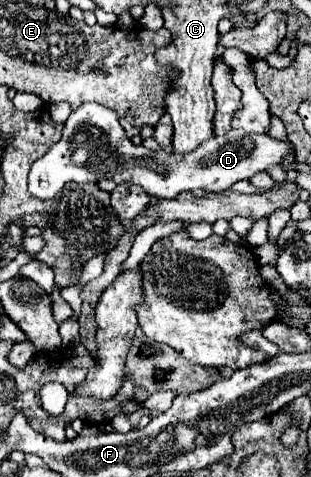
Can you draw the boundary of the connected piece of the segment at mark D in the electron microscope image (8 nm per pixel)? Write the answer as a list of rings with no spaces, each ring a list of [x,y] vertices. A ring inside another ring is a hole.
[[[85,103],[71,111],[61,141],[33,163],[29,173],[29,191],[33,197],[47,201],[57,193],[57,189],[63,189],[67,181],[87,183],[99,179],[143,185],[143,189],[147,189],[147,193],[155,199],[171,199],[181,191],[197,189],[197,185],[207,185],[207,191],[225,191],[245,177],[253,177],[261,171],[267,173],[273,165],[277,165],[275,161],[283,161],[293,149],[295,147],[291,143],[273,139],[271,135],[249,135],[233,129],[223,137],[211,137],[211,141],[199,145],[195,153],[189,153],[183,161],[179,161],[179,157],[171,151],[149,151],[143,145],[133,145],[123,133],[115,111],[97,103]],[[85,133],[91,133],[87,149]]]

